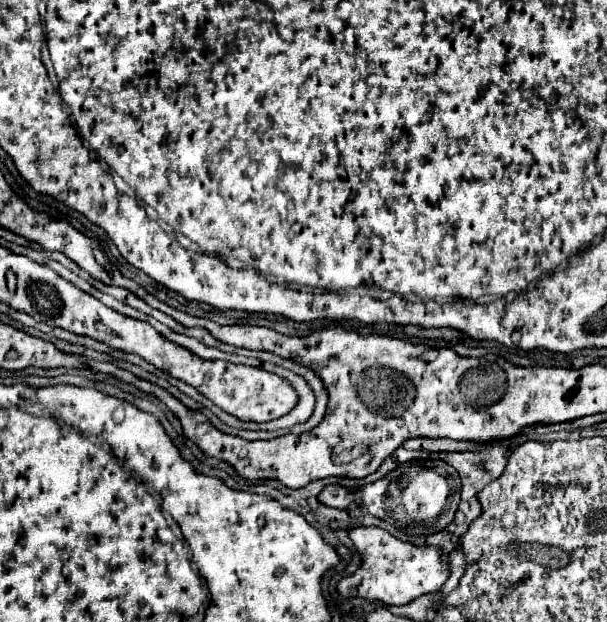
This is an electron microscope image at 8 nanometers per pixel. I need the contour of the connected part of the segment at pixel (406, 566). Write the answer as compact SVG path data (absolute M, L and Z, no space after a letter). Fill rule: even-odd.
M352 528L348 536L356 546L362 564L352 576L338 582L336 590L342 598L364 598L378 600L386 606L404 606L422 594L438 592L448 578L448 566L440 562L440 548L420 548L396 540L380 528Z

